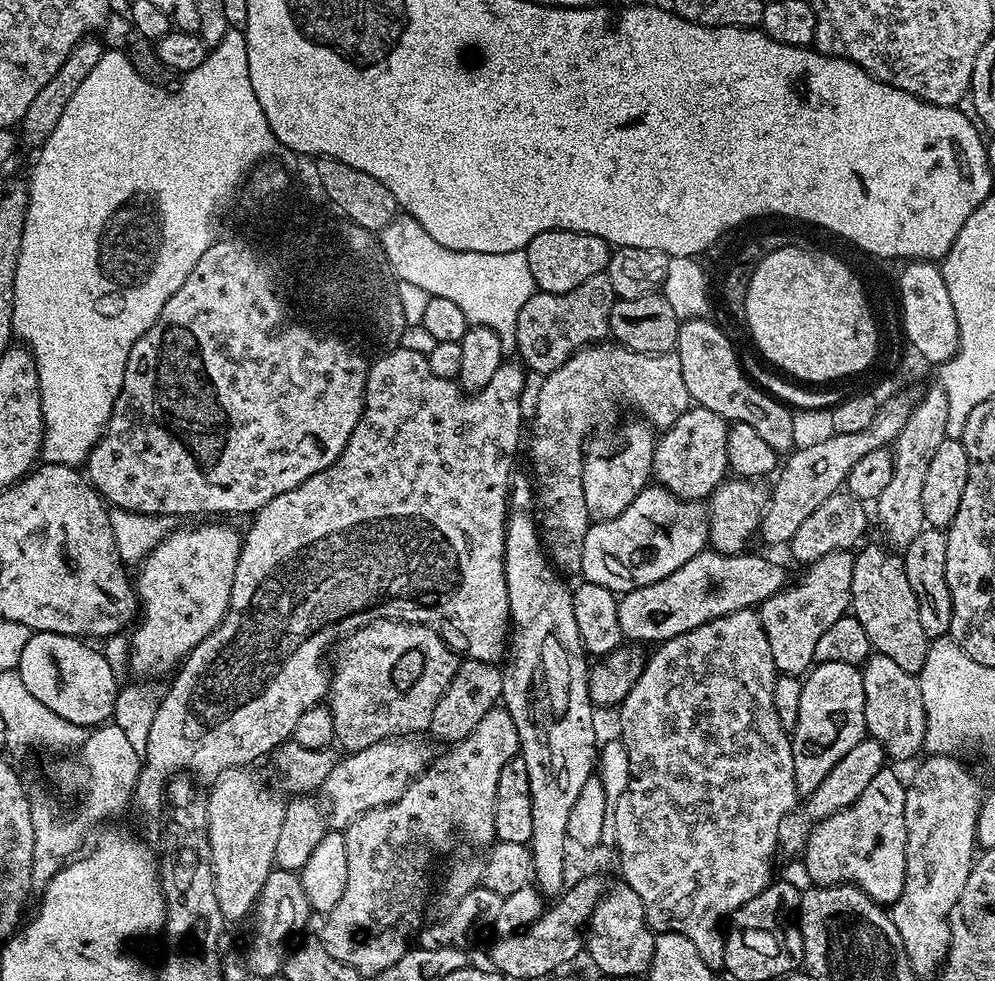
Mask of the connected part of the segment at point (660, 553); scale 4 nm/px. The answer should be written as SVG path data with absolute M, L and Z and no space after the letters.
M649 486L618 518L589 523L582 542L579 575L587 583L606 586L614 594L625 594L674 574L683 563L703 552L707 535L703 503L680 501L662 487Z

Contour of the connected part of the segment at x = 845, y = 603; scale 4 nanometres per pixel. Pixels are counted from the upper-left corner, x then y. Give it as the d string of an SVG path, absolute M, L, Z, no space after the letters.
M848 550L826 554L803 569L804 577L797 584L781 587L759 605L758 615L770 642L770 654L777 673L804 674L813 667L818 638L849 611L855 561L855 555Z

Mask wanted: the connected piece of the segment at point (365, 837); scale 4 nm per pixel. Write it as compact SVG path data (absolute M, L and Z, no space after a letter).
M497 706L490 709L486 714L486 718L482 718L482 722L478 722L478 726L474 726L474 730L464 740L460 740L451 745L420 777L418 775L408 782L408 786L403 794L392 804L380 805L377 808L366 810L360 814L355 821L343 830L346 846L346 865L347 877L346 888L342 893L341 901L334 906L332 912L327 913L326 920L330 923L324 928L324 936L322 943L324 947L332 949L334 955L343 958L346 950L350 947L350 942L362 942L366 950L372 949L372 943L377 939L376 935L384 932L387 928L396 928L403 920L408 920L413 916L414 919L420 920L424 915L432 916L431 918L439 918L451 911L453 900L453 889L440 888L441 878L435 874L438 866L436 862L460 862L467 864L471 859L479 857L485 859L486 853L497 843L496 839L496 795L498 794L498 780L502 774L504 767L508 765L509 758L514 757L515 750L518 747L518 739L516 730L511 721L511 714L503 706Z

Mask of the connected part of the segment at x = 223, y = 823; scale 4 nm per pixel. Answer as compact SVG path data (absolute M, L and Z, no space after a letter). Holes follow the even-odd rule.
M240 770L224 773L219 783L211 789L211 791L213 790L212 794L207 797L207 801L212 805L216 865L218 866L218 874L222 874L218 881L218 888L223 890L220 898L224 900L225 911L234 914L238 919L240 913L248 916L253 911L266 878L274 871L276 862L274 850L278 847L278 834L282 831L282 818L284 817L283 807L279 803L277 805L267 804L260 797L259 790L251 788L244 781L244 774ZM232 845L236 849L231 854L230 846ZM227 874L230 874L230 882L232 880L232 886L236 890L227 888Z

